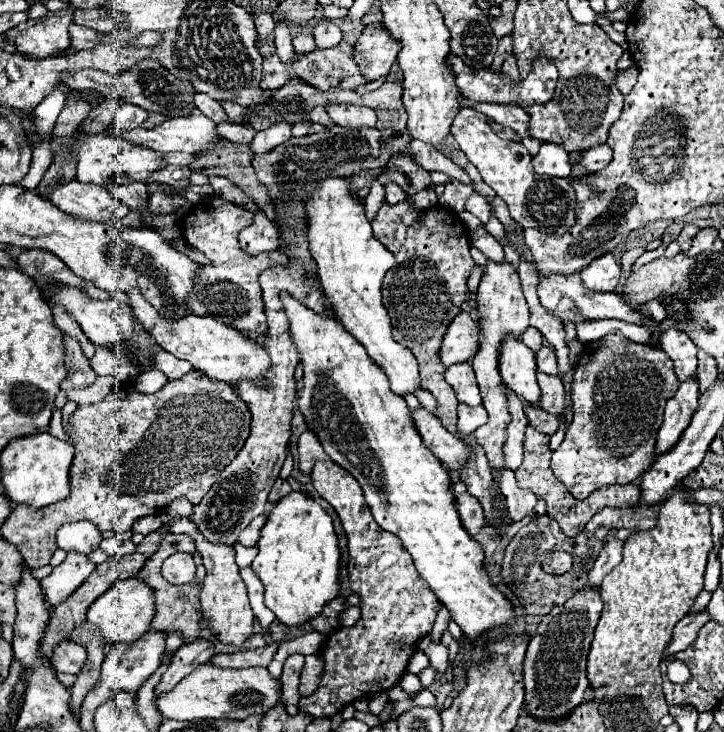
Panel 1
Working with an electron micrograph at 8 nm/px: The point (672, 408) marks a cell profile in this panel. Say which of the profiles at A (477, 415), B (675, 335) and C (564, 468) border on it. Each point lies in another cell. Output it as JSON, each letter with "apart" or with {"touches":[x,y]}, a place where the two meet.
{"A":"apart","B":{"touches":[688,378]},"C":{"touches":[663,419]}}

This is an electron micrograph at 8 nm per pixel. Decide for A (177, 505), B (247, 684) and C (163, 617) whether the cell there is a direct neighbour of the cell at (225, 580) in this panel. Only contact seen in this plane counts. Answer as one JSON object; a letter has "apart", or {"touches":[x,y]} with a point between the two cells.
{"A":{"touches":[181,517]},"B":"apart","C":{"touches":[202,565]}}

